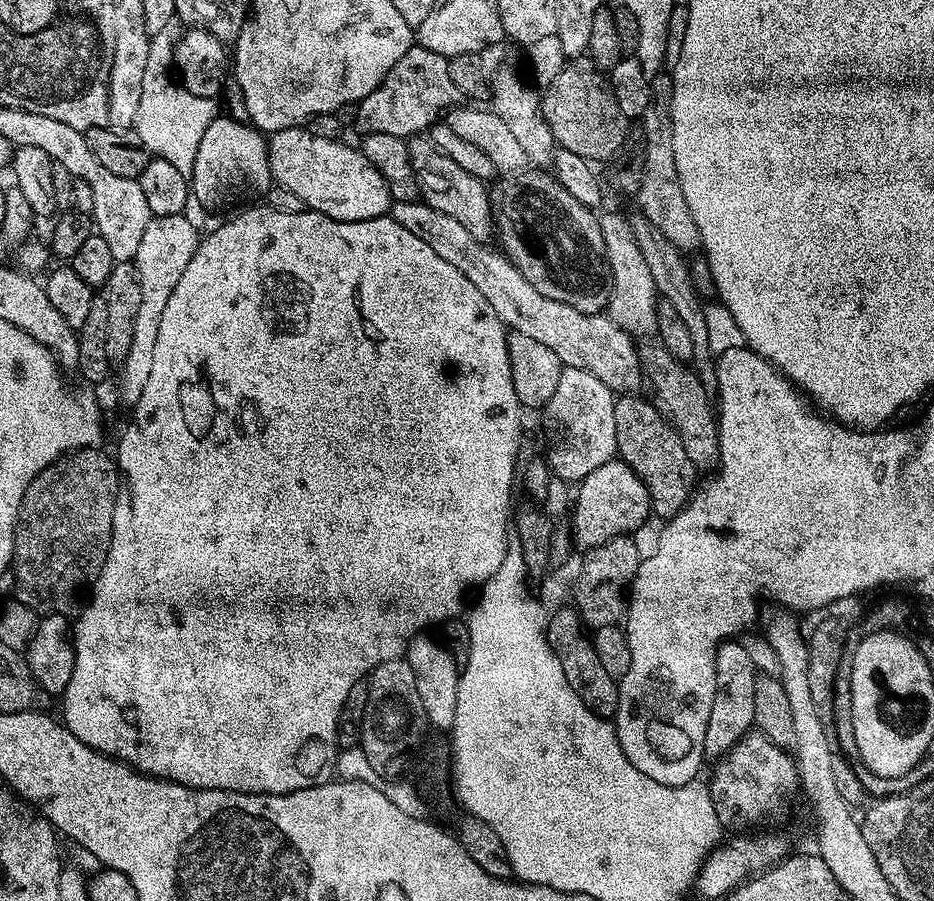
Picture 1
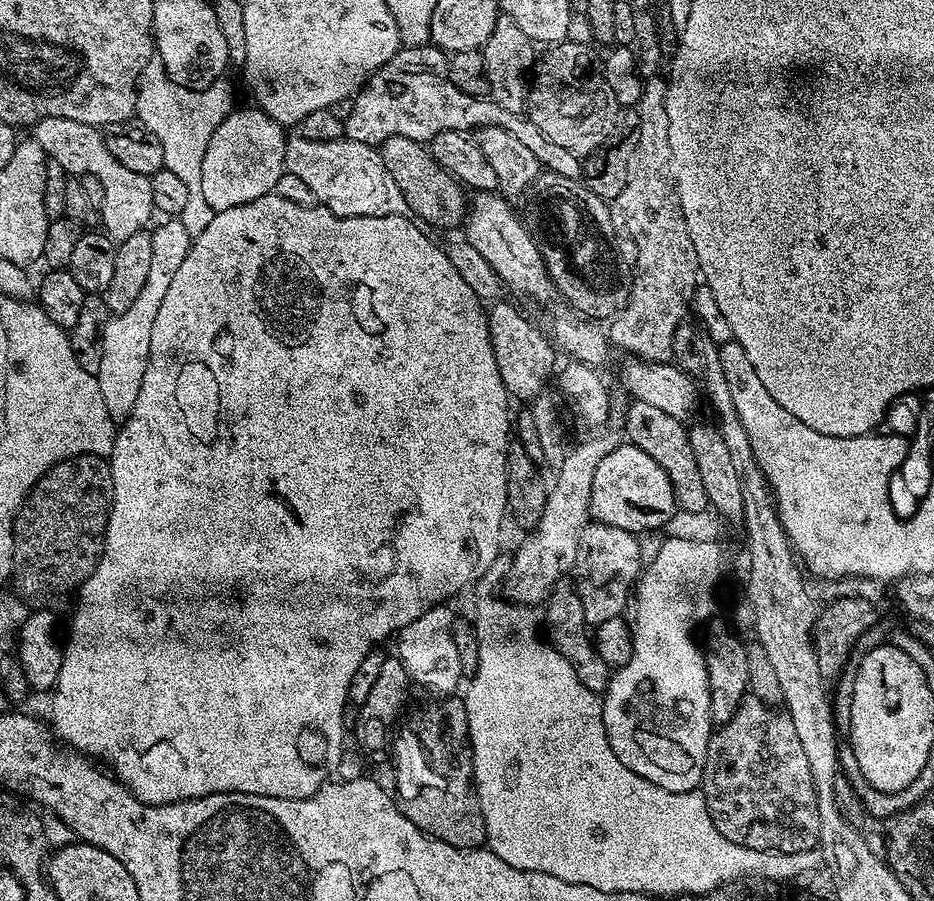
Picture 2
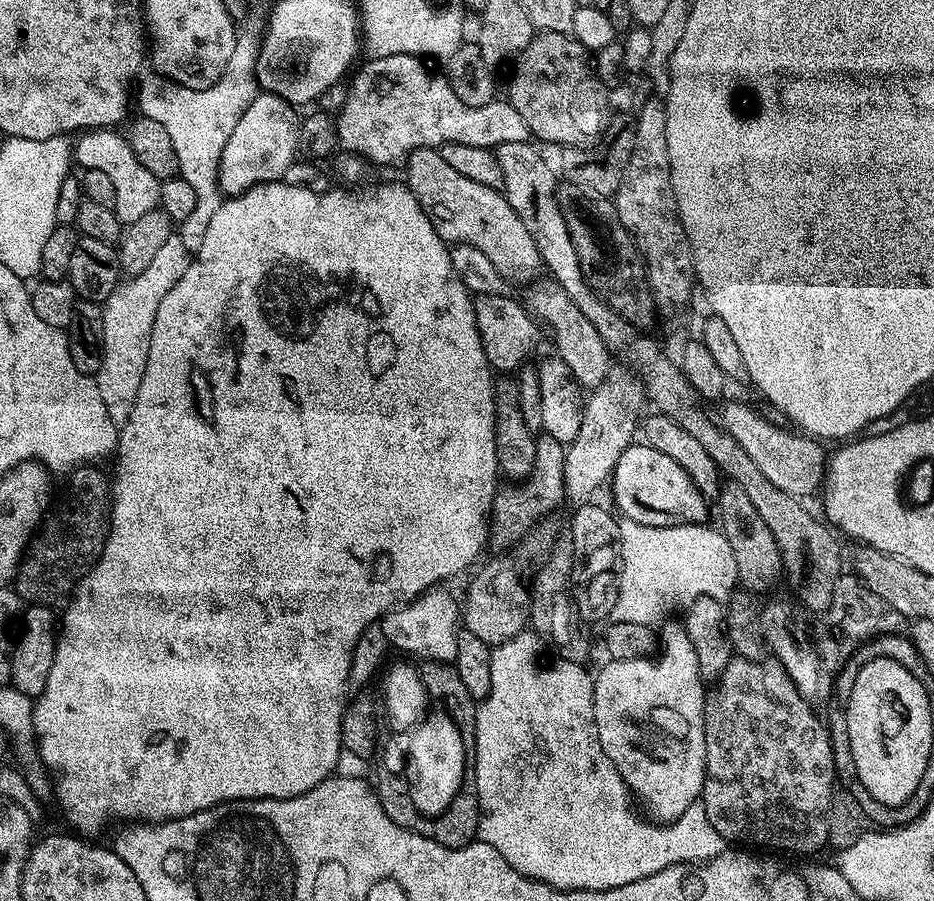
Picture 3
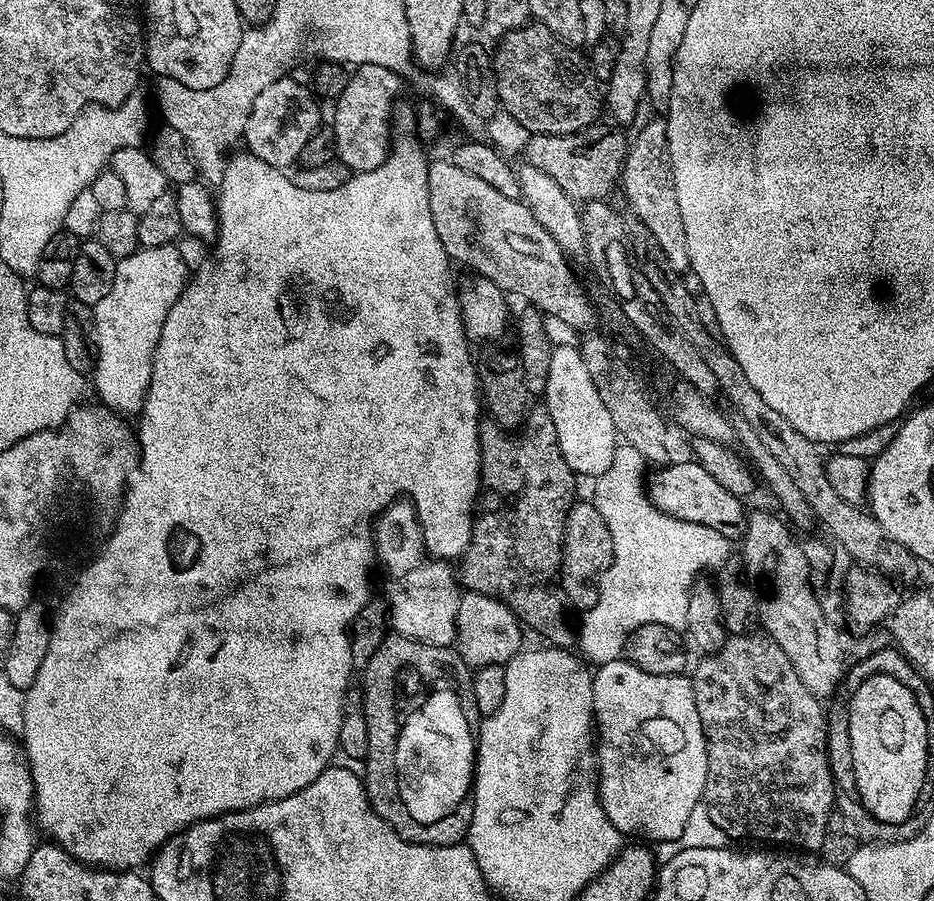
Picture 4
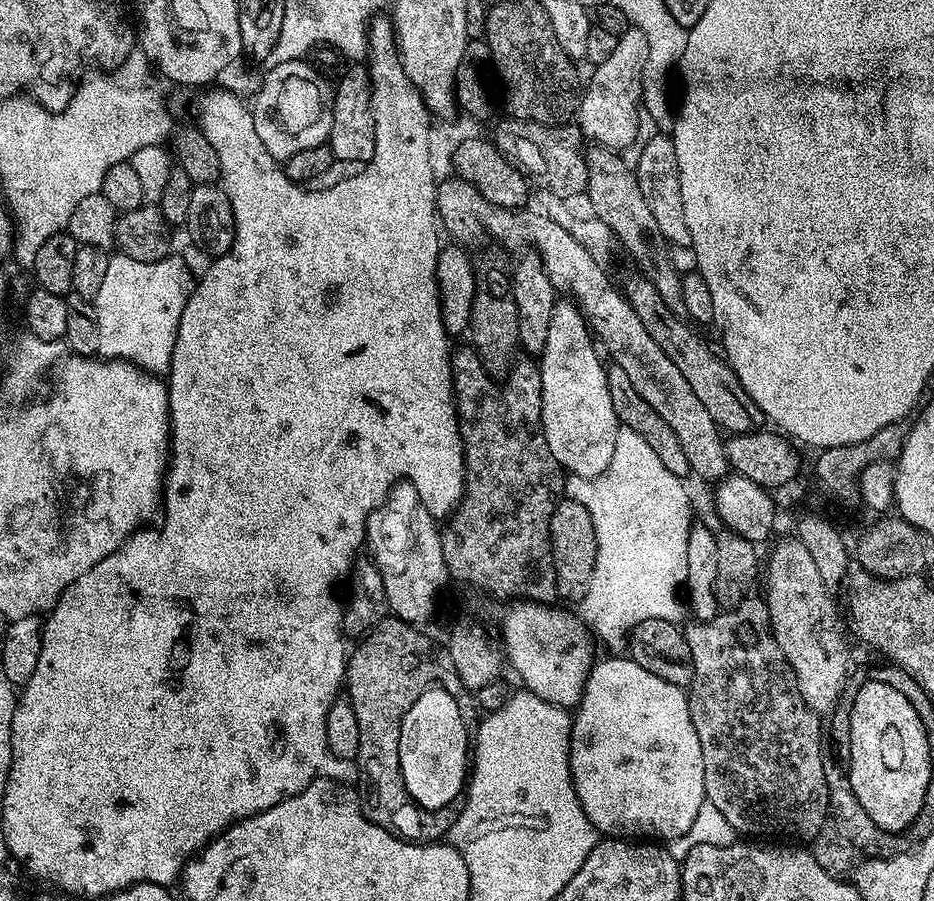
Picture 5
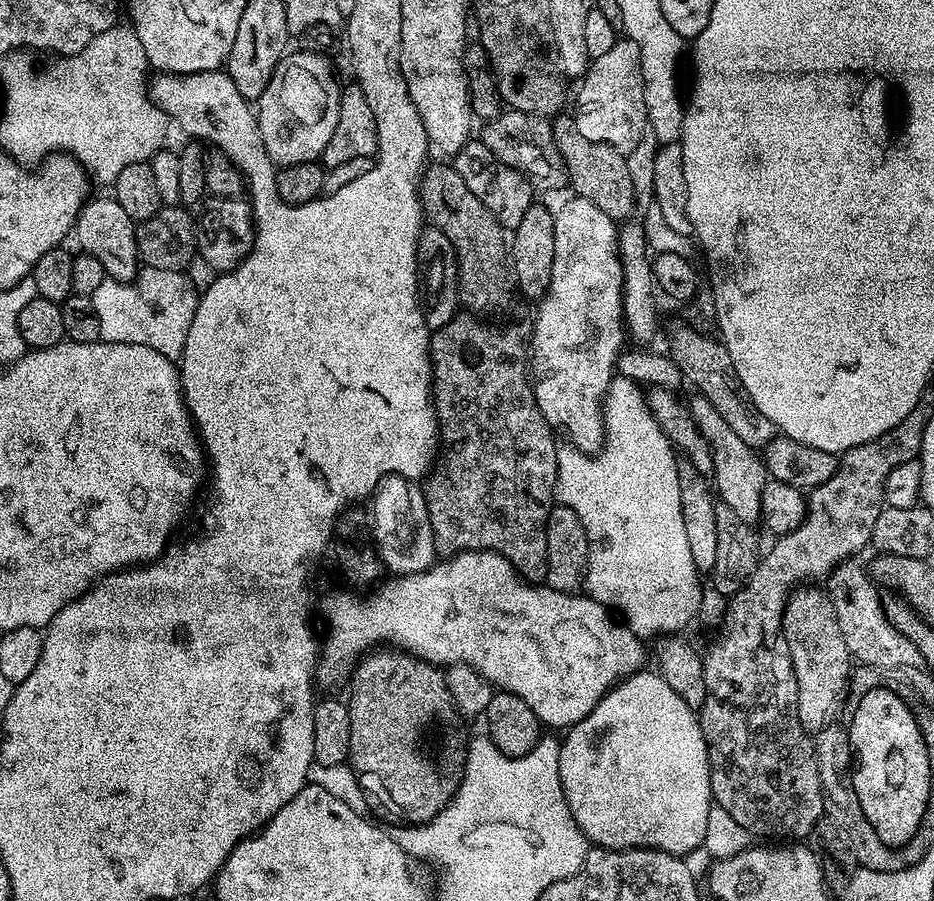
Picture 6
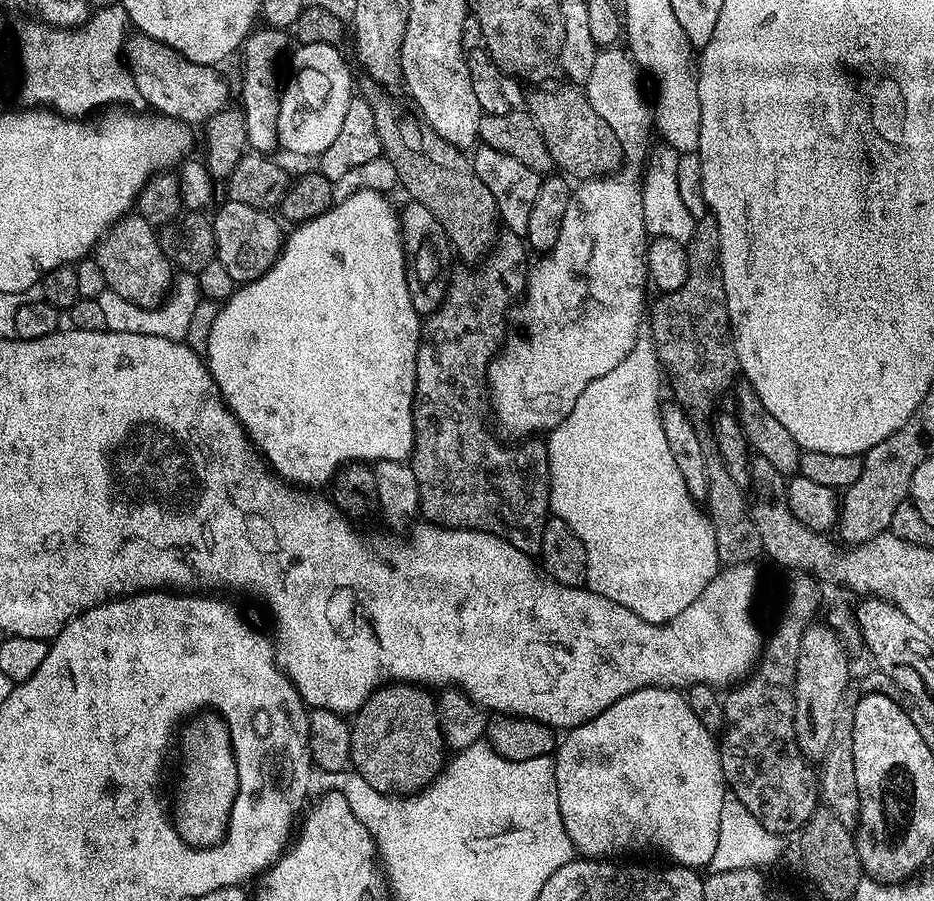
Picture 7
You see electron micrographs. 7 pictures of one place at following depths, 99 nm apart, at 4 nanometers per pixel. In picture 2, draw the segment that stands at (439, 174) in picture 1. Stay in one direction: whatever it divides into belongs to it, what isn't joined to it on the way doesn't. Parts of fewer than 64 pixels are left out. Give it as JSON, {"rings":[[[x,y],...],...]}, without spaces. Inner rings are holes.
{"rings":[[[478,192],[471,197],[470,211],[462,225],[468,244],[496,271],[498,279],[516,296],[533,296],[536,300],[557,299],[556,284],[548,273],[540,244],[524,229],[516,212],[496,192]]]}

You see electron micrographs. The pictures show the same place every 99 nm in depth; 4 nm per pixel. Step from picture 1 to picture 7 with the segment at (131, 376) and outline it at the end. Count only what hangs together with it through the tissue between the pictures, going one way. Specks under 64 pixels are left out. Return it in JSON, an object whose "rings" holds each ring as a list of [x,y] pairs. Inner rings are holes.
{"rings":[[[192,274],[177,275],[167,296],[163,302],[157,303],[155,306],[145,306],[135,304],[118,294],[114,294],[110,290],[105,290],[98,297],[102,306],[102,314],[106,318],[106,322],[104,323],[105,329],[109,332],[152,334],[154,338],[183,341],[185,339],[184,335],[191,330],[192,323],[196,320],[196,311],[199,310],[200,304],[202,305],[200,281]],[[167,296],[168,301],[166,301]]]}

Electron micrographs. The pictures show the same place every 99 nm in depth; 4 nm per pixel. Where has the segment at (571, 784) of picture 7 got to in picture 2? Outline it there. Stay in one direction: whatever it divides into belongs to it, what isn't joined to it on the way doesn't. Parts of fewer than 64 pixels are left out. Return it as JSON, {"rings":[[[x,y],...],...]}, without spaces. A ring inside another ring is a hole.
{"rings":[[[676,536],[673,540],[668,540],[656,552],[656,557],[652,561],[647,561],[646,567],[638,577],[638,583],[634,588],[634,604],[636,600],[636,617],[631,617],[630,631],[632,633],[632,657],[630,662],[626,662],[621,668],[615,669],[611,673],[608,687],[602,693],[602,718],[604,719],[604,729],[608,735],[610,746],[614,754],[618,754],[622,766],[630,766],[634,774],[654,782],[654,786],[662,786],[662,790],[671,792],[691,792],[701,787],[704,779],[704,763],[706,762],[706,750],[708,740],[712,737],[714,725],[710,718],[710,682],[706,674],[704,665],[704,654],[698,640],[692,637],[692,631],[696,624],[703,625],[711,621],[717,615],[716,612],[716,587],[720,584],[720,575],[724,572],[724,552],[712,540],[683,540]]]}

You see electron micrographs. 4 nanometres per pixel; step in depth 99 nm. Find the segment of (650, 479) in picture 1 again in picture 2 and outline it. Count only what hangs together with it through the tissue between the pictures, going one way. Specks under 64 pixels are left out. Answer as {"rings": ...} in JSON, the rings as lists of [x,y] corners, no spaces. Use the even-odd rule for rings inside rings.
{"rings":[[[641,400],[629,403],[628,413],[624,416],[624,432],[627,443],[638,446],[638,450],[650,454],[662,470],[666,470],[666,478],[670,478],[670,486],[676,495],[676,502],[681,513],[709,511],[708,495],[702,487],[702,477],[698,475],[698,462],[694,462],[694,454],[690,454],[688,428],[670,414],[665,414],[655,406]]]}

